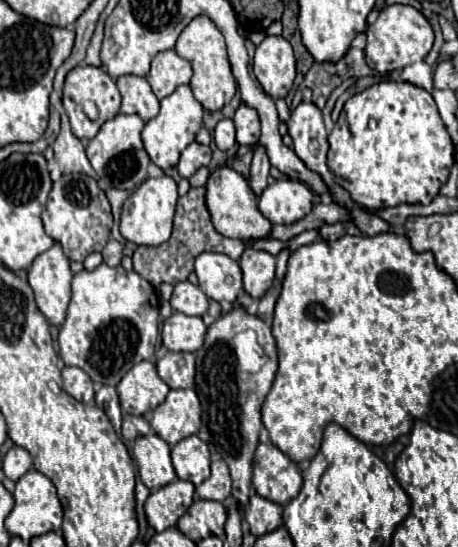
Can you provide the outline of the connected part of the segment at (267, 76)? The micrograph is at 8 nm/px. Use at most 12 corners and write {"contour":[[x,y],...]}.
{"contour":[[267,35],[253,57],[265,93],[285,97],[295,81],[293,47]]}

